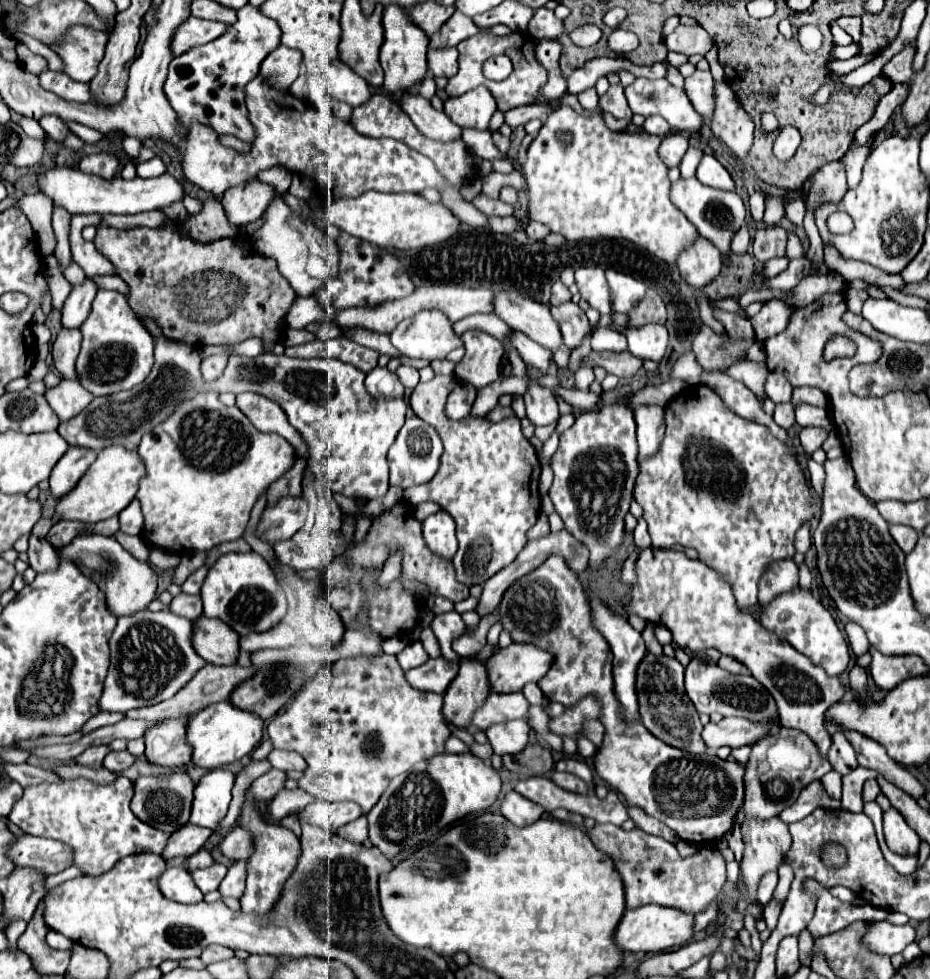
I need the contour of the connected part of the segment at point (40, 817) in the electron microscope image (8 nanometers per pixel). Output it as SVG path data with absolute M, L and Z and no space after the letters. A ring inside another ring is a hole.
M119 776L113 784L109 786L97 786L85 778L79 780L63 780L59 784L39 784L39 786L29 786L25 788L25 794L17 804L13 806L13 812L9 814L9 820L17 824L23 832L31 832L33 836L43 836L43 838L53 838L59 840L75 850L75 866L83 868L89 876L99 876L105 874L107 870L113 868L117 860L129 854L139 854L139 852L153 852L161 854L169 836L167 832L159 832L157 828L151 828L149 824L143 824L129 808L133 796L133 782L125 776Z

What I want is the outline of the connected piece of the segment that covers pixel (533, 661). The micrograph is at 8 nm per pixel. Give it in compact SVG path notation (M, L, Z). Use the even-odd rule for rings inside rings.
M509 644L487 660L487 676L493 692L517 692L529 682L541 680L551 668L553 656L533 644Z

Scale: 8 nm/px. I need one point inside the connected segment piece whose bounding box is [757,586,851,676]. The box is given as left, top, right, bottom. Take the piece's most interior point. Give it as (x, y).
(798, 617)

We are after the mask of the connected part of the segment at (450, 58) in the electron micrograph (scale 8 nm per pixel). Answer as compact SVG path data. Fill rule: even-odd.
M429 48L427 64L433 76L451 78L457 74L457 48Z

